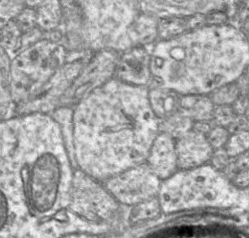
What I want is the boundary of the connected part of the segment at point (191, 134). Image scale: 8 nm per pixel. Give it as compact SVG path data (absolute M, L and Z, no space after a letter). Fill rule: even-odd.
M191 130L176 139L175 151L178 169L192 169L209 163L214 149L205 134Z

